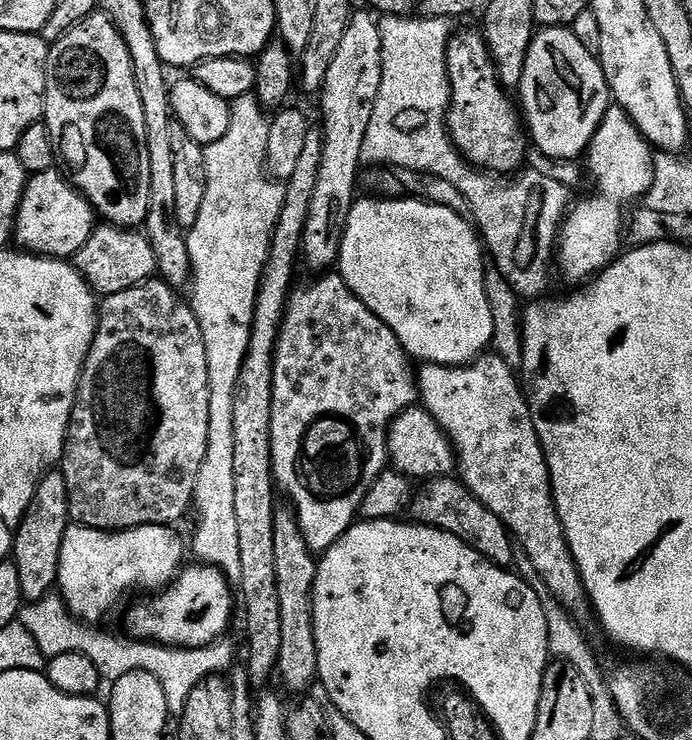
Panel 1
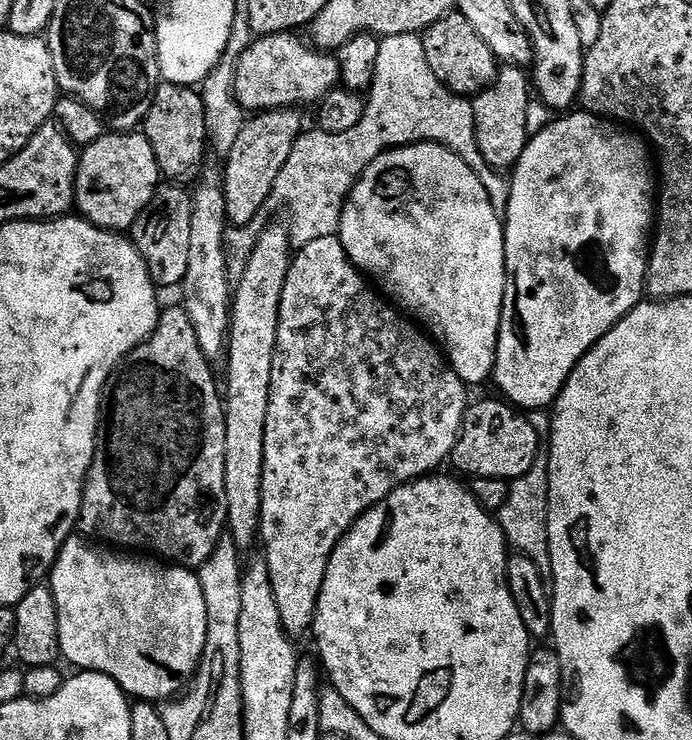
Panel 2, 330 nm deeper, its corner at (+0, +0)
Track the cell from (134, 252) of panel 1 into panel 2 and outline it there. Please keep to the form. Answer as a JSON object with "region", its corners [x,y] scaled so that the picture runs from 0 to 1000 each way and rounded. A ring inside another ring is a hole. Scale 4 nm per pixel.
{"region":[[[233,251],[225,266],[199,289],[188,311],[191,331],[205,346],[220,380],[233,391],[264,385],[269,359],[275,359],[275,300],[279,261],[266,251]]]}

